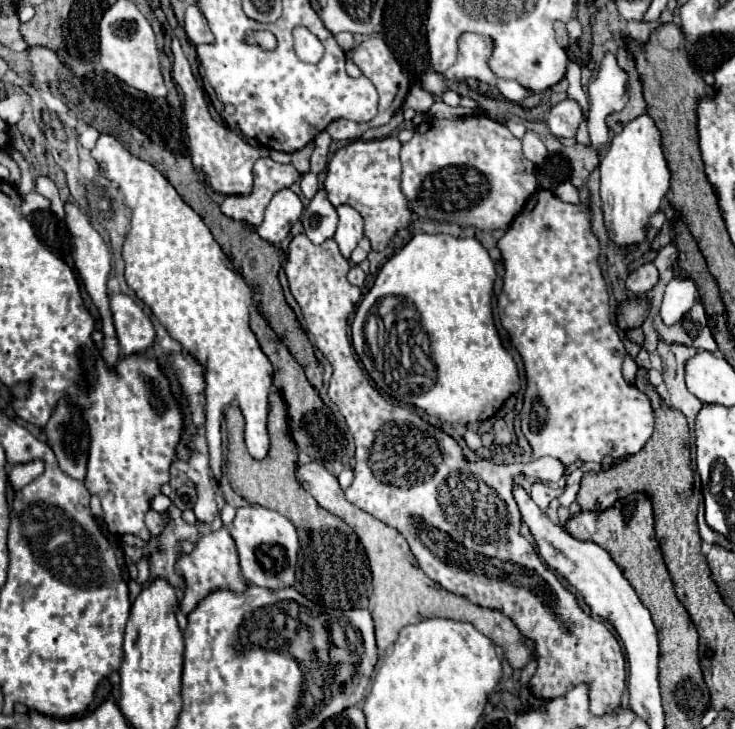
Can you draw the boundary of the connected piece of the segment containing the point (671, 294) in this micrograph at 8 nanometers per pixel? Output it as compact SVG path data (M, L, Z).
M675 275L667 283L665 299L663 299L663 305L659 311L665 325L677 323L693 307L697 295L699 295L699 291L697 291L697 285L691 277L677 277Z

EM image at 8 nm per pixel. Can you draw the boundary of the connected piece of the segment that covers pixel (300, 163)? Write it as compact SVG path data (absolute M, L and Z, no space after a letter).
M307 143L303 149L299 149L299 151L293 153L293 167L295 167L299 173L305 173L305 171L309 169L311 151L313 151L313 143Z

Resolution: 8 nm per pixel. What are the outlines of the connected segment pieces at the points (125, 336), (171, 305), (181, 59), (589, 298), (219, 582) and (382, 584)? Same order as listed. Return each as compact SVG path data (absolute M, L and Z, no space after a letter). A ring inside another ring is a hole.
M109 293L109 305L117 331L119 345L125 355L139 353L151 347L155 329L143 309L125 293Z
M101 135L97 145L91 149L91 155L103 169L103 175L111 181L117 181L119 189L125 195L127 207L133 211L131 231L127 233L123 245L125 259L125 279L127 285L137 293L141 301L145 301L153 315L167 327L169 335L177 339L185 351L189 351L205 371L205 429L207 439L213 437L221 441L221 413L223 407L231 401L237 401L243 417L245 417L245 443L249 453L255 459L263 459L269 453L269 433L267 433L267 411L269 411L269 391L273 385L273 365L267 355L261 351L255 333L249 327L250 309L253 293L245 279L235 271L231 259L223 253L219 243L213 239L209 227L203 219L179 197L175 187L147 161L131 155L115 137Z
M173 37L171 49L173 49L173 79L183 91L185 127L187 127L187 135L189 135L189 151L191 151L193 167L197 171L205 173L209 185L217 193L223 193L223 195L247 195L247 193L251 193L251 189L253 189L253 165L259 157L269 157L271 151L267 147L259 149L259 147L243 141L233 129L229 129L223 123L217 123L211 117L207 101L205 101L205 93L197 85L197 81L191 73L191 65L189 65L177 37Z
M541 189L537 193L533 193L527 201L527 205L523 207L523 211L515 217L515 221L511 223L511 227L505 231L505 235L499 239L499 251L505 263L505 275L503 275L503 289L497 297L497 307L499 307L499 317L501 317L501 325L509 331L511 335L511 343L515 345L515 349L521 353L523 361L525 361L525 375L527 375L527 389L525 389L525 405L521 411L521 429L525 433L525 437L529 439L531 447L533 447L533 455L543 457L543 455L551 455L555 459L561 459L565 465L579 461L601 461L605 455L611 455L613 459L621 459L627 455L633 455L637 451L643 449L643 445L649 441L651 433L653 433L653 411L651 411L651 403L649 397L645 393L641 393L637 387L629 385L623 379L621 373L621 365L625 361L625 347L623 341L619 339L617 327L611 321L611 307L609 307L609 293L607 293L607 283L603 279L601 267L599 267L599 255L601 255L601 245L599 239L595 237L593 229L591 229L591 207L587 207L585 203L565 203L561 201L555 193Z
M225 527L219 531L203 535L199 539L199 543L195 545L195 549L177 561L177 571L185 577L185 583L187 583L187 589L185 589L185 595L181 601L181 611L185 615L189 615L199 605L199 601L203 601L213 591L227 589L227 591L233 591L237 595L243 595L249 587L249 583L239 573L237 547L235 547L235 543L233 543L233 539Z
M311 461L311 463L299 465L297 479L317 499L317 503L323 509L331 511L333 515L341 517L347 525L351 525L355 529L359 541L365 547L365 553L367 553L367 559L371 565L371 573L373 573L373 593L369 597L369 611L375 621L375 637L377 637L379 651L387 651L395 643L399 629L403 629L405 625L419 623L429 617L447 617L447 619L457 619L457 621L471 621L481 633L491 637L495 643L503 645L507 661L515 669L523 669L531 659L537 659L535 643L529 641L529 645L527 645L527 639L523 637L523 633L519 633L519 629L515 629L515 623L509 617L505 617L497 609L487 609L487 607L475 605L475 603L467 601L467 597L455 595L455 593L443 589L439 583L431 581L423 573L423 569L419 569L419 563L415 561L415 555L411 553L405 537L397 529L385 525L383 521L375 519L373 515L361 511L357 505L349 503L343 495L343 489L339 487L337 477L333 473L329 473L321 463Z

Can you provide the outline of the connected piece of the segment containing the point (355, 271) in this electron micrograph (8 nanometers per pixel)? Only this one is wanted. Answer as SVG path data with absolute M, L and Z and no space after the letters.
M351 265L349 273L347 273L347 279L349 279L351 285L363 287L363 283L365 283L365 273L363 273L363 269L361 269L359 265Z

